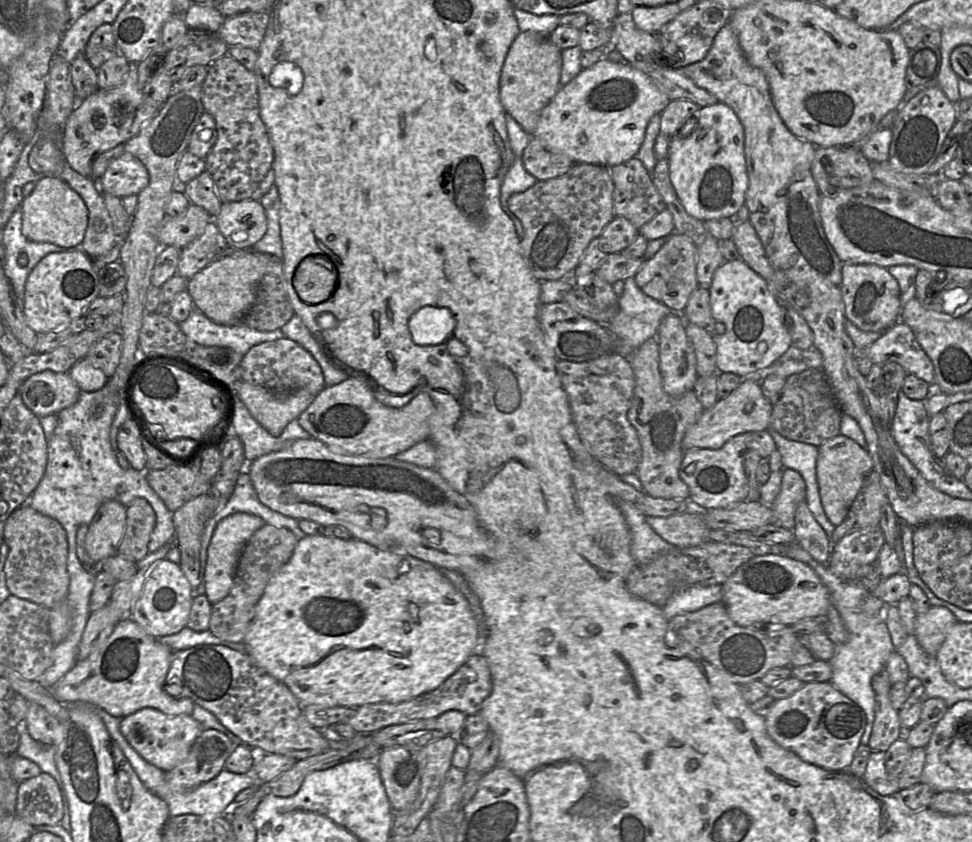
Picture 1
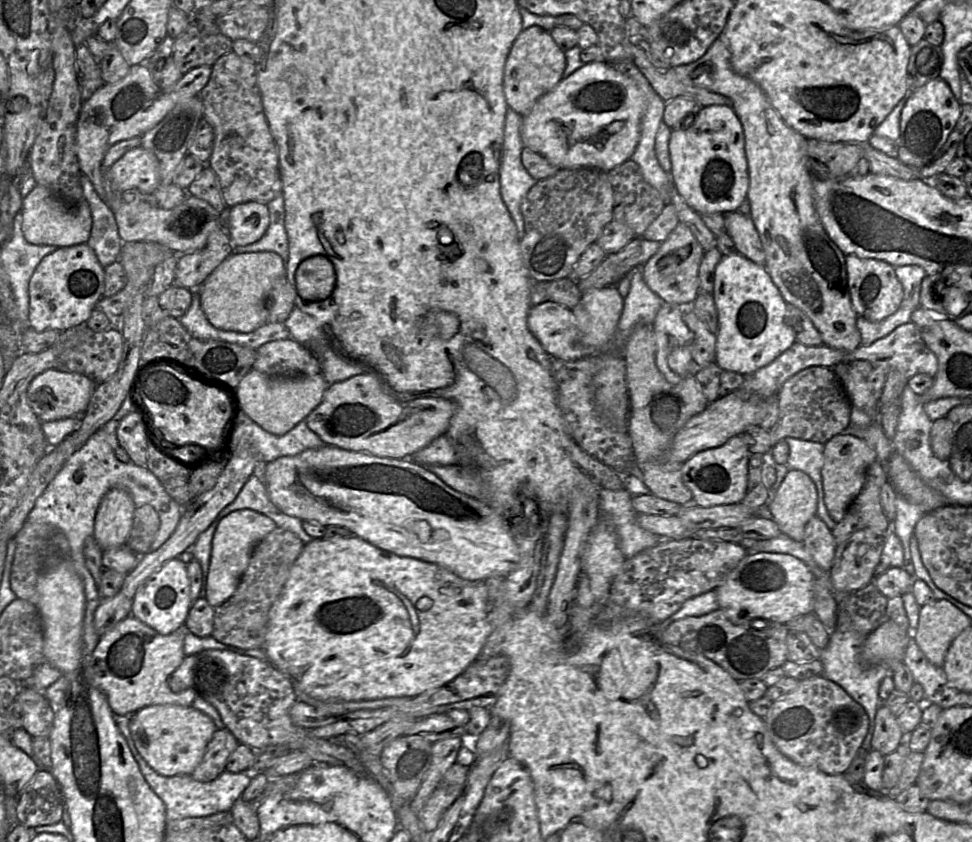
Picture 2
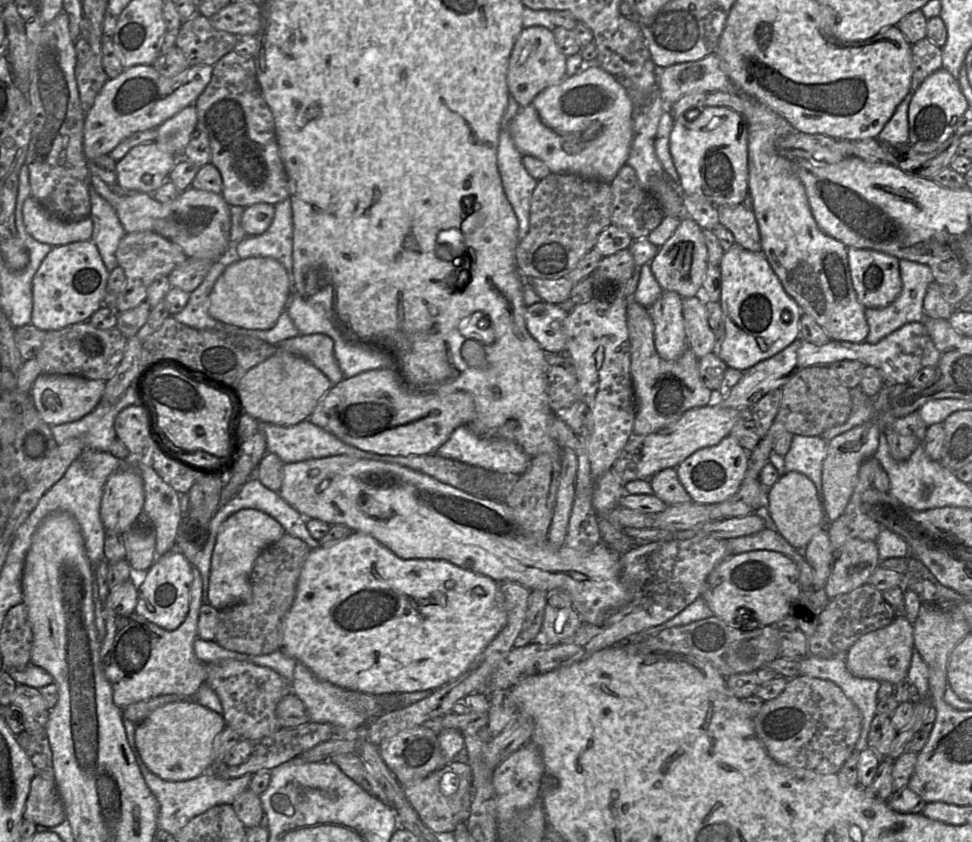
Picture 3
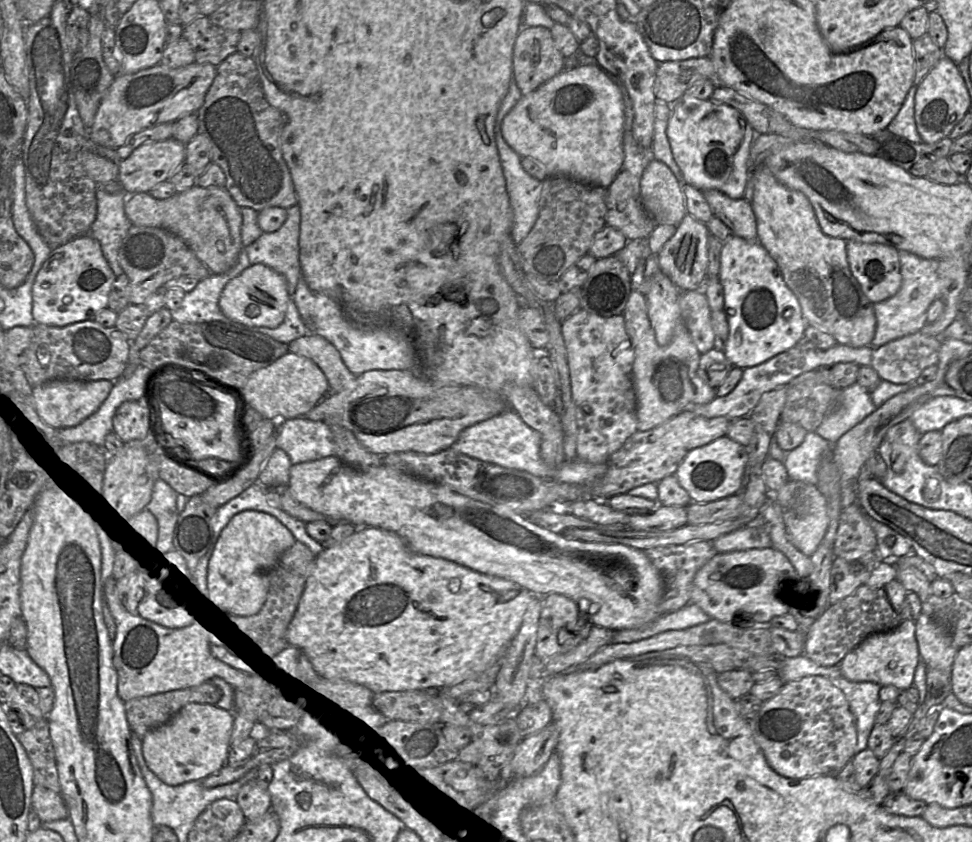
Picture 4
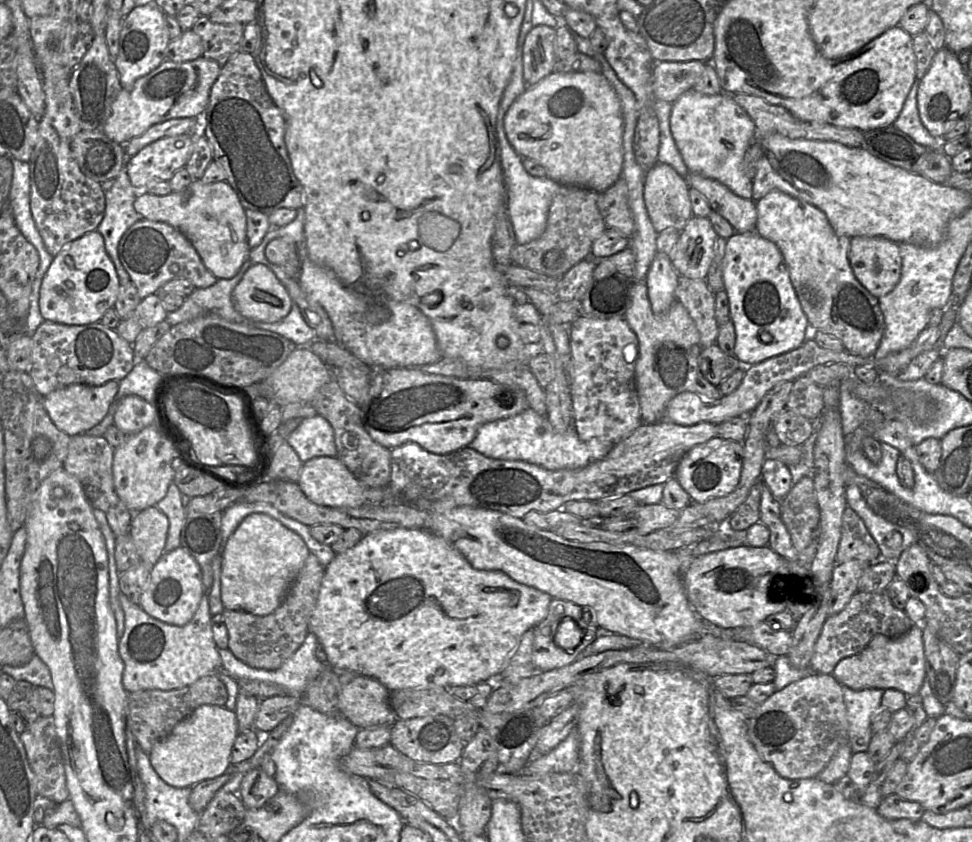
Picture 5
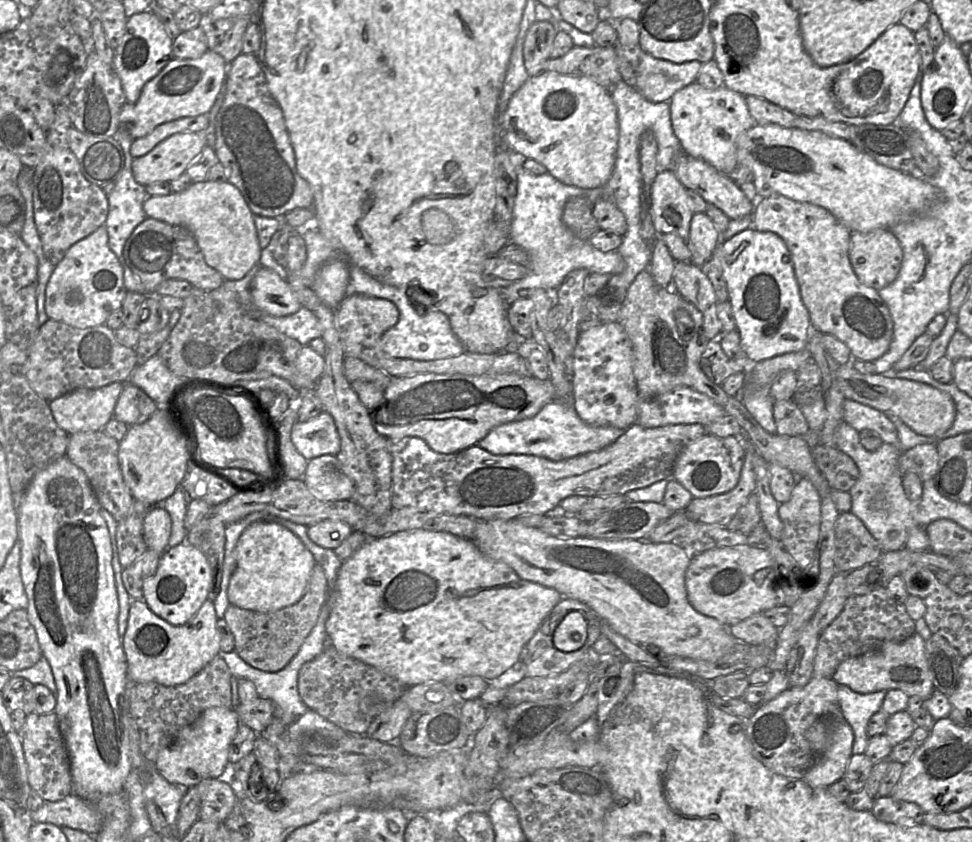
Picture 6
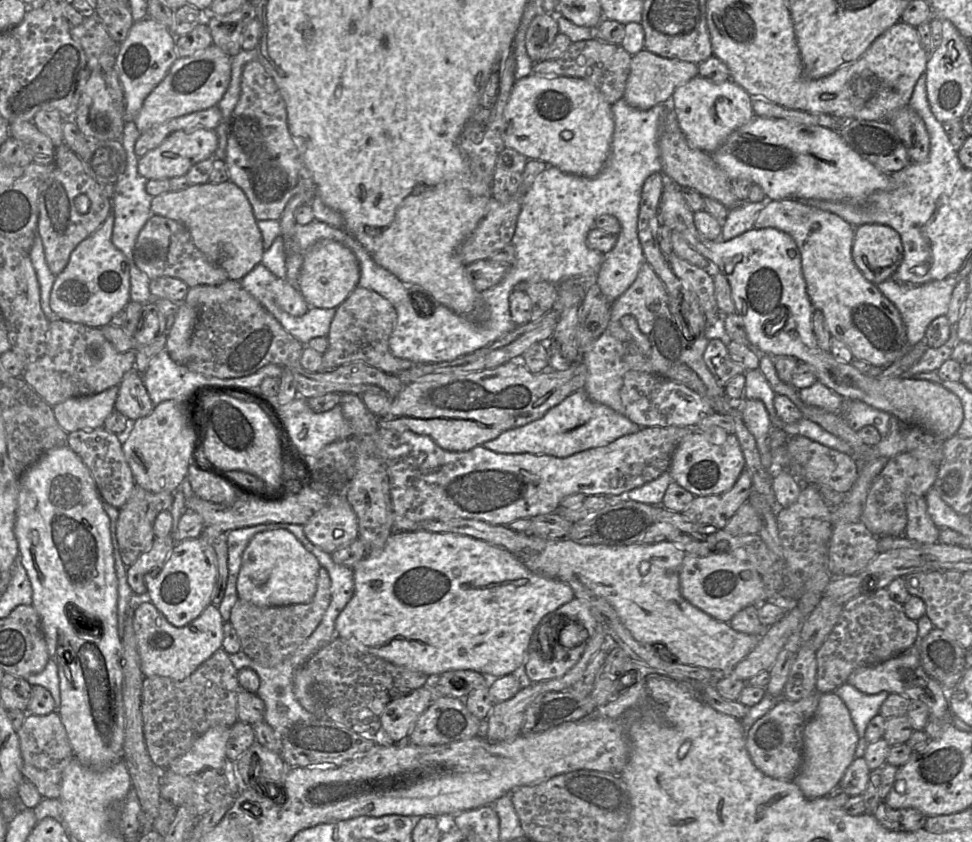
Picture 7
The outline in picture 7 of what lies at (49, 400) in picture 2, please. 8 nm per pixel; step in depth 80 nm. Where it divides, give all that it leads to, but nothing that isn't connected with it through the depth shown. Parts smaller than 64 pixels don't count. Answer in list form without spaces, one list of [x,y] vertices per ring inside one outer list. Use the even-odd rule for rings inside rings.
[[[115,385],[97,394],[68,398],[52,407],[54,417],[60,427],[67,433],[102,427],[107,416],[115,409],[118,391],[119,385]]]

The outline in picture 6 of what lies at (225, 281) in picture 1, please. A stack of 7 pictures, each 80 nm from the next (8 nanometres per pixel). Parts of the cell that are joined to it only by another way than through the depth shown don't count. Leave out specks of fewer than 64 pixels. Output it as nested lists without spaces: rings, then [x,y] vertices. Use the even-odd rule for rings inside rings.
[[[261,267],[250,284],[254,305],[273,317],[294,314],[302,306],[288,282],[272,269]]]

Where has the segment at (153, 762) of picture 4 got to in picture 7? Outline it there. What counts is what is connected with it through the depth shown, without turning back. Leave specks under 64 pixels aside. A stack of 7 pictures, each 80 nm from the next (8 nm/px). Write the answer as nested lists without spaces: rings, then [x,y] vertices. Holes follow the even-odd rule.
[[[231,727],[208,729],[182,756],[173,760],[166,770],[180,775],[196,775],[206,769],[223,770],[227,760],[226,747]]]

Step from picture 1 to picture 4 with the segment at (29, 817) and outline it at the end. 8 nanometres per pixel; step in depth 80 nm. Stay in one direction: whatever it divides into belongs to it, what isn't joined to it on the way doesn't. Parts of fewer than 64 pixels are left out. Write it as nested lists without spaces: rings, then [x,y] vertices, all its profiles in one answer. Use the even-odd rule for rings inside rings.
[[[39,785],[33,788],[31,811],[38,815],[42,823],[68,819],[62,796]]]

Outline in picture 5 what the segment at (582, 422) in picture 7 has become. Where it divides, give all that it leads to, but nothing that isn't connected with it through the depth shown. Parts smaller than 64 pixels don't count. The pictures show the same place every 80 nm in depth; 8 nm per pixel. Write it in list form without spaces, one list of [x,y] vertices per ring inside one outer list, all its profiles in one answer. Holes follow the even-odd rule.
[[[528,408],[523,412],[481,426],[468,447],[482,455],[499,460],[522,460],[548,470],[579,469],[607,455],[615,443],[592,438],[583,441],[576,430],[557,432],[547,415],[540,415]]]

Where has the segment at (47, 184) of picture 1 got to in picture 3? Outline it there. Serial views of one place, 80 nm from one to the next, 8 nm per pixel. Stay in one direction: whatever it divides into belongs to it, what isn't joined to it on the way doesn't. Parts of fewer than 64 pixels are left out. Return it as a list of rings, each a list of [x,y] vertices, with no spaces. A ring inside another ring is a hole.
[[[32,196],[25,200],[22,212],[26,231],[39,242],[55,247],[91,239],[91,217],[80,221],[58,220],[49,215]]]

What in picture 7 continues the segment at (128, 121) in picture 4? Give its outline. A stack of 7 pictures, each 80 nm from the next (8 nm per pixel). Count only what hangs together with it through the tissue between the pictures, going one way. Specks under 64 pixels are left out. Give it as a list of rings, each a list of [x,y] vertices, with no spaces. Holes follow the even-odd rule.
[[[214,44],[190,57],[177,58],[164,79],[146,97],[134,118],[141,134],[173,118],[216,106],[231,80],[231,57]]]

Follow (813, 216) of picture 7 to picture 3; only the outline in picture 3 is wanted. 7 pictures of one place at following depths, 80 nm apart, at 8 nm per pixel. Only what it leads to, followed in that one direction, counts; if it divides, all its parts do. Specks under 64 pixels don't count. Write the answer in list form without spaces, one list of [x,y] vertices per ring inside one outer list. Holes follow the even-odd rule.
[[[747,96],[744,118],[748,134],[749,193],[761,237],[762,253],[787,294],[797,302],[803,313],[814,318],[831,340],[865,342],[869,333],[865,316],[866,308],[858,300],[853,287],[848,263],[848,248],[819,228],[813,217],[805,188],[797,176],[795,162],[779,155],[776,151],[776,139],[792,132],[792,126],[769,107]]]

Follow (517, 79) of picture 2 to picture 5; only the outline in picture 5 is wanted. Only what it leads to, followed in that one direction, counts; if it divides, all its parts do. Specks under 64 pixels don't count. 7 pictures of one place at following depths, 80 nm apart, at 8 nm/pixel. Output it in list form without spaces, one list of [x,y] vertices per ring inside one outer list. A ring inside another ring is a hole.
[[[534,26],[526,35],[522,50],[523,78],[527,86],[532,86],[553,73],[557,61],[554,51],[555,29]]]

